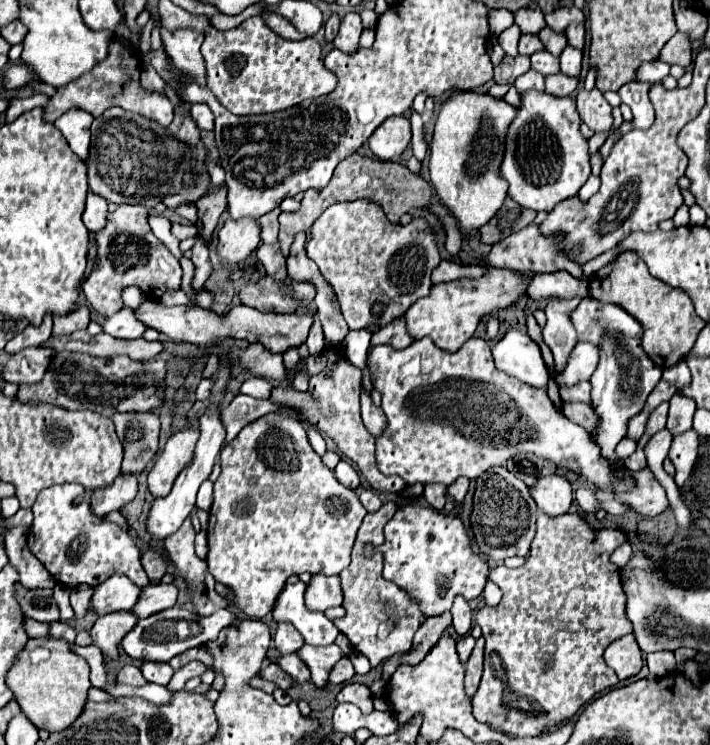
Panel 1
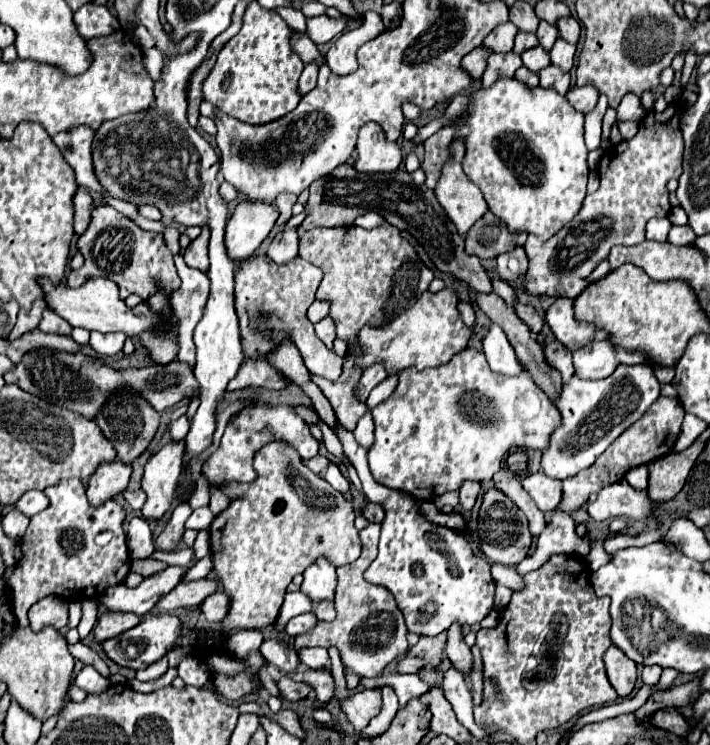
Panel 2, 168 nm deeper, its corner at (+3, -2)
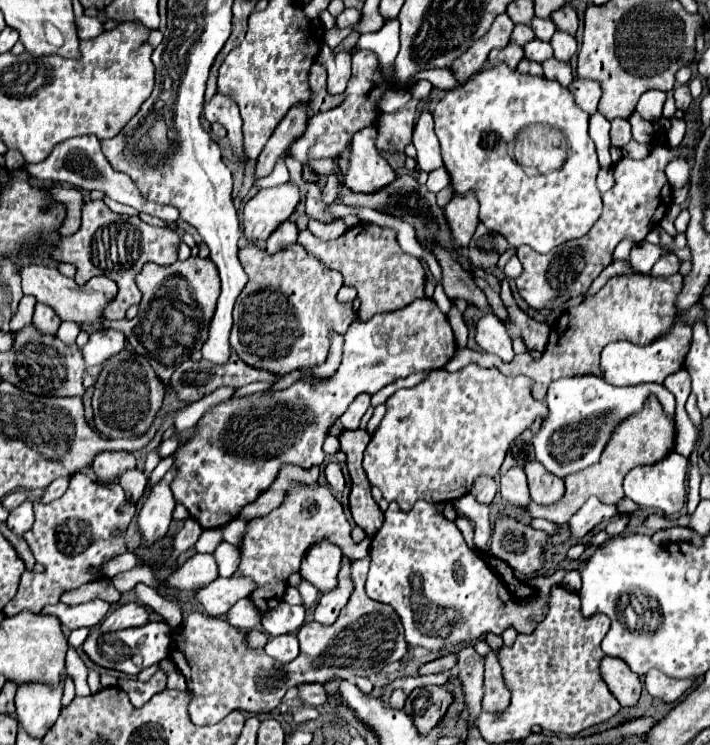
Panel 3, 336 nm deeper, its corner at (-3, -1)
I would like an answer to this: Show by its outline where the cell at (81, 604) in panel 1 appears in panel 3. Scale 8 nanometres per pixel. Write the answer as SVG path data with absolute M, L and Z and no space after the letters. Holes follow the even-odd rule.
M70 648L68 654L66 654L66 674L74 678L76 696L88 696L90 694L90 688L86 684L88 668L84 666L84 662L80 660L80 656L78 656L78 652L74 648Z

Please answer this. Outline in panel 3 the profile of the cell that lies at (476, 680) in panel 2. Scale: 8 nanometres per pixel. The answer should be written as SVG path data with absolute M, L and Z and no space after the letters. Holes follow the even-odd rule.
M494 652L488 654L484 666L484 698L482 710L484 712L504 712L510 704L510 692L502 680L502 668Z

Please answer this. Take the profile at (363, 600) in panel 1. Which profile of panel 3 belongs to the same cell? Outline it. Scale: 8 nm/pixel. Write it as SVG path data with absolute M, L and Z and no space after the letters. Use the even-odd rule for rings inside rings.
M368 558L352 562L354 592L332 626L306 622L300 628L300 654L288 664L274 664L264 648L250 648L246 632L236 630L222 618L190 612L182 628L172 634L170 658L186 678L190 692L188 714L196 726L216 724L232 710L264 714L274 710L284 694L300 684L326 684L330 680L370 676L390 662L398 662L408 652L400 618L388 604L370 600L364 584Z

